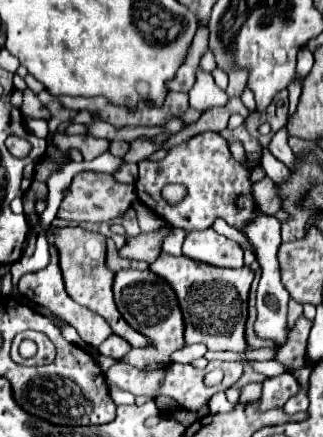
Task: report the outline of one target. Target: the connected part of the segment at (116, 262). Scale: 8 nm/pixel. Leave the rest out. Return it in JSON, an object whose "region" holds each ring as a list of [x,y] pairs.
{"region":[[[107,238],[107,266],[113,272],[119,272],[123,268],[137,268],[137,270],[147,270],[149,268],[147,262],[137,262],[137,260],[125,260],[125,258],[121,258],[117,246],[115,246],[115,242],[111,238]]]}

